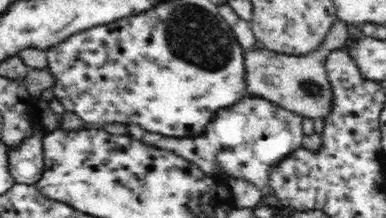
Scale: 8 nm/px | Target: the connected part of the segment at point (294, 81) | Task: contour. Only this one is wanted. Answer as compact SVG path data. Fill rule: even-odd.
M337 22L335 28L329 32L328 38L325 38L321 49L307 56L283 54L259 44L256 40L254 45L245 47L242 52L245 66L242 84L244 84L246 94L264 98L301 117L305 115L314 119L325 117L330 109L330 88L326 79L324 56L331 47L345 45L348 42L348 36L344 24Z

